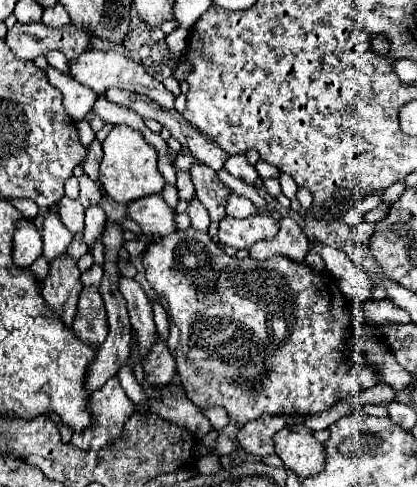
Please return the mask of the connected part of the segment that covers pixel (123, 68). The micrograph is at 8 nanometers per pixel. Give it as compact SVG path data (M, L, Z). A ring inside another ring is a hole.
M89 49L89 51L81 53L77 59L73 59L73 63L69 63L69 75L77 83L93 89L97 95L103 95L109 87L119 87L119 89L127 89L127 91L133 91L133 93L147 95L149 99L157 101L163 109L173 109L175 95L171 91L167 91L165 85L159 79L155 79L153 75L149 75L147 69L139 61L135 61L131 57L125 57L125 55L119 55L115 51Z

